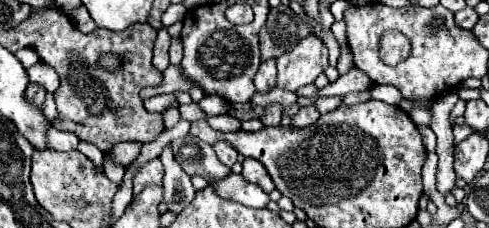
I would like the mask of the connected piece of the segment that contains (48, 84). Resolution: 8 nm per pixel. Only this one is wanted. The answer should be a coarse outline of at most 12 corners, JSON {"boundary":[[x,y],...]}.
{"boundary":[[44,62],[28,68],[30,82],[56,92],[60,76]]}

